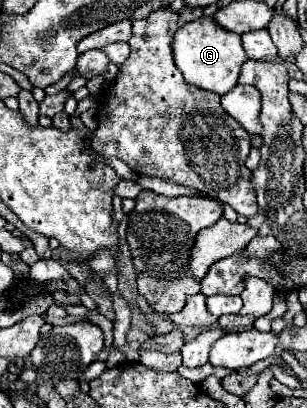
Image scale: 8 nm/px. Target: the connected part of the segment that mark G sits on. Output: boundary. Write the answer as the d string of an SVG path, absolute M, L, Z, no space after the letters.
M201 16L195 22L189 22L187 26L179 28L177 34L173 36L171 42L171 50L173 50L173 60L177 64L177 68L183 72L183 76L187 78L187 82L215 92L215 94L225 94L229 92L239 78L239 70L243 60L247 60L245 48L241 44L241 34L223 30L213 18L209 16Z

